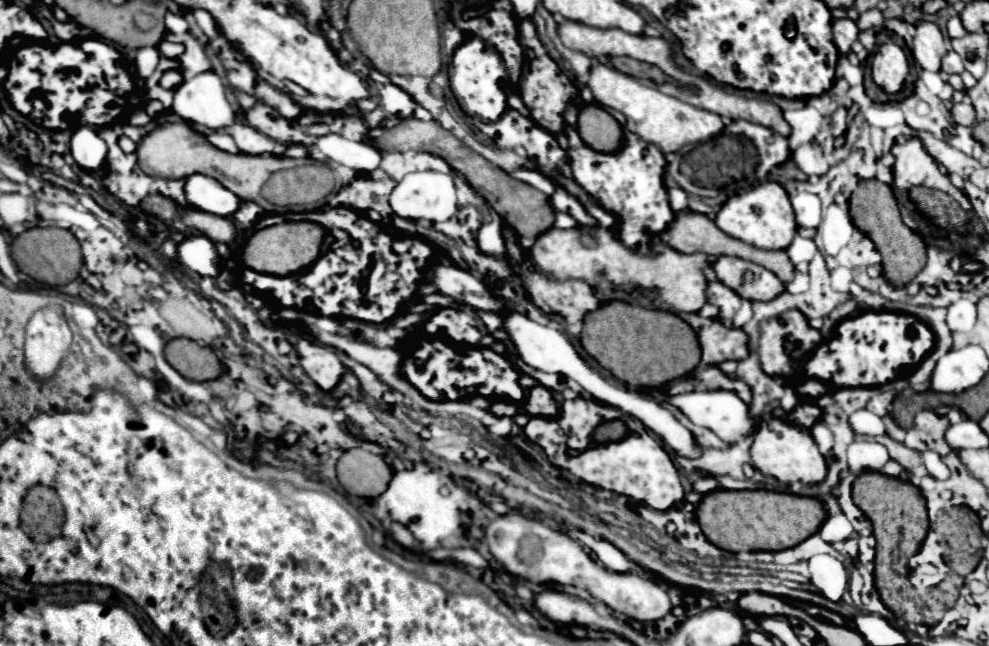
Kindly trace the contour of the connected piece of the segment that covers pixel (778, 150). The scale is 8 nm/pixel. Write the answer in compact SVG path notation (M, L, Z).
M746 123L746 135L752 139L752 143L758 149L760 155L760 165L756 169L756 181L766 181L766 175L772 171L772 167L782 165L790 157L790 147L788 147L788 137L762 127L754 123Z

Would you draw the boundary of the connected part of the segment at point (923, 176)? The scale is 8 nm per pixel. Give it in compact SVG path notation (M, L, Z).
M916 137L906 139L902 145L896 143L892 147L892 155L894 155L892 173L894 173L896 191L908 191L910 187L924 185L924 187L938 189L952 195L966 211L972 209L968 197L950 183L948 175L940 171L936 161L924 151L922 143Z

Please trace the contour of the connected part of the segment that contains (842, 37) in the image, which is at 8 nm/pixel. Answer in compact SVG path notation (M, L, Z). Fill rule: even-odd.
M838 19L838 21L834 21L834 25L832 25L832 33L834 33L834 45L836 45L836 49L840 51L840 57L846 57L860 31L858 31L858 27L856 27L854 21Z

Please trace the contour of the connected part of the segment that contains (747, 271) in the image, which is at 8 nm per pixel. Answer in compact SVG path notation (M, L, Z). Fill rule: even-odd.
M718 257L712 263L718 281L748 301L772 301L784 291L784 283L768 269L738 257Z

